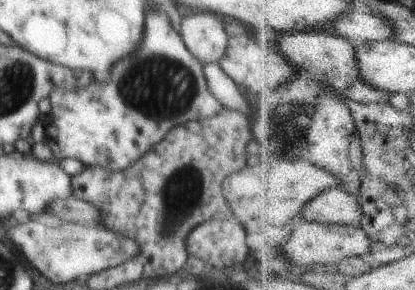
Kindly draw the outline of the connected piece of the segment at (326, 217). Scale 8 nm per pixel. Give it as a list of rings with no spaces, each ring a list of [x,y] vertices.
[[[333,186],[305,206],[300,220],[351,225],[352,222],[361,223],[364,216],[365,211],[360,197],[353,196],[343,187]]]

